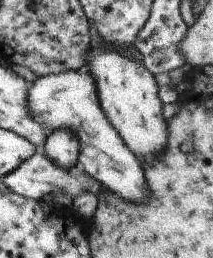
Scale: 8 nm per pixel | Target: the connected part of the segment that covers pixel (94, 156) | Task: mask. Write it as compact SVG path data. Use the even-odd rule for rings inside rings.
M85 69L71 70L57 74L48 74L40 76L32 83L28 83L27 87L27 110L29 116L43 126L43 130L48 134L53 130L69 130L75 134L77 142L79 142L79 152L77 165L91 178L99 182L106 190L113 192L115 196L121 197L129 204L141 204L147 202L149 190L145 184L145 178L141 163L129 152L129 148L125 146L119 134L113 130L110 122L105 120L99 101L97 100L97 92L95 92L95 82L89 76Z

